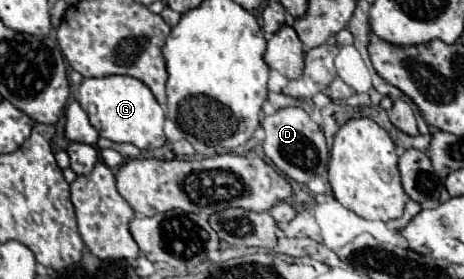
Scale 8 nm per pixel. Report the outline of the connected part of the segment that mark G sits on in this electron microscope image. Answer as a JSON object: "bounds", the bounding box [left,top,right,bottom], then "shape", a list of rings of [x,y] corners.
{"bounds":[78,76,166,150],"shape":[[[106,76],[84,78],[78,90],[78,102],[88,114],[90,124],[100,136],[112,142],[130,142],[140,150],[154,150],[166,144],[164,136],[164,112],[150,88],[130,76]]]}

